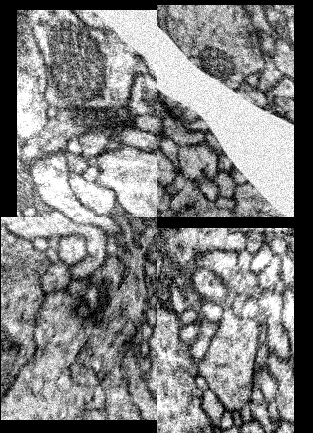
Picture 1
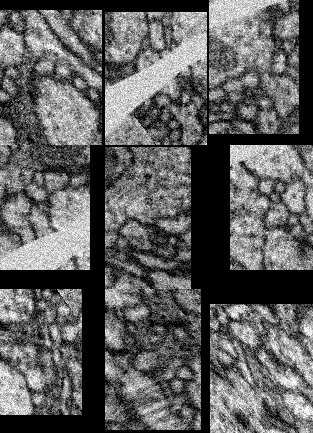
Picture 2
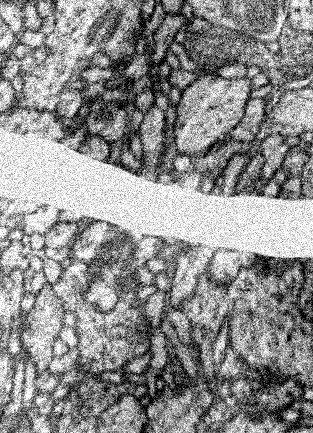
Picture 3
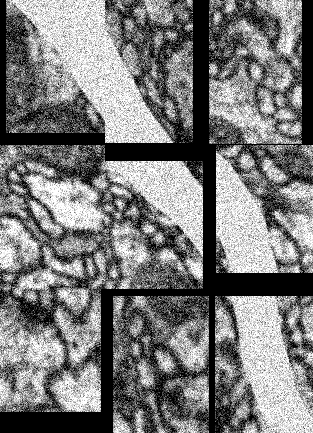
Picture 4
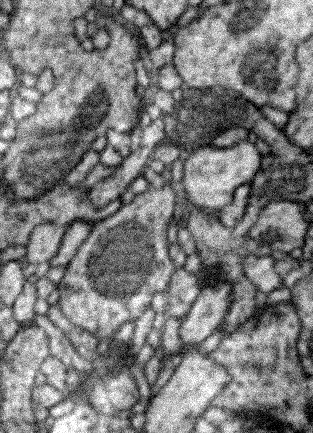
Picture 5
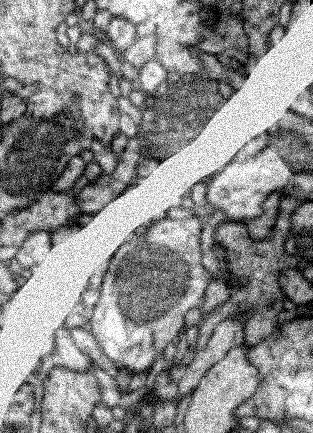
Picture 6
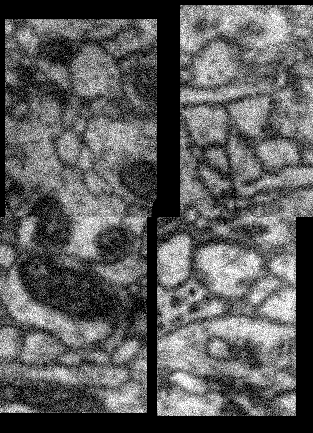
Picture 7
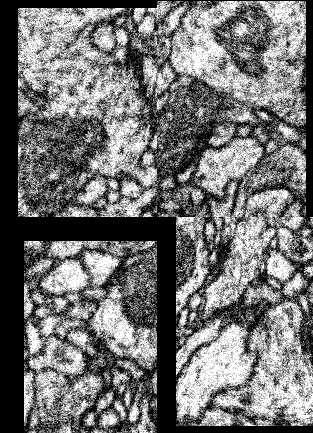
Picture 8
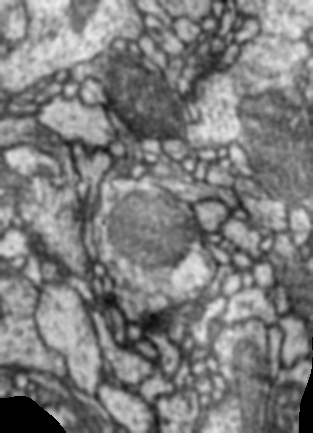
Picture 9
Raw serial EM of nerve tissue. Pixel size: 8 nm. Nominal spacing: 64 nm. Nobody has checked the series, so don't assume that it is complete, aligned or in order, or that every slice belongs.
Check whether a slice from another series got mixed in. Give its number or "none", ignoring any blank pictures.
7

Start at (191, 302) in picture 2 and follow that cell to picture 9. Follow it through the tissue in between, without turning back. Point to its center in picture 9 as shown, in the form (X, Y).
(142, 238)

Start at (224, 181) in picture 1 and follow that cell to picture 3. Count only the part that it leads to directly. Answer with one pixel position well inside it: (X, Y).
(68, 107)

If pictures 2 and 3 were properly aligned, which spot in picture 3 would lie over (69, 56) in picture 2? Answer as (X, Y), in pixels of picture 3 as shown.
(156, 375)

